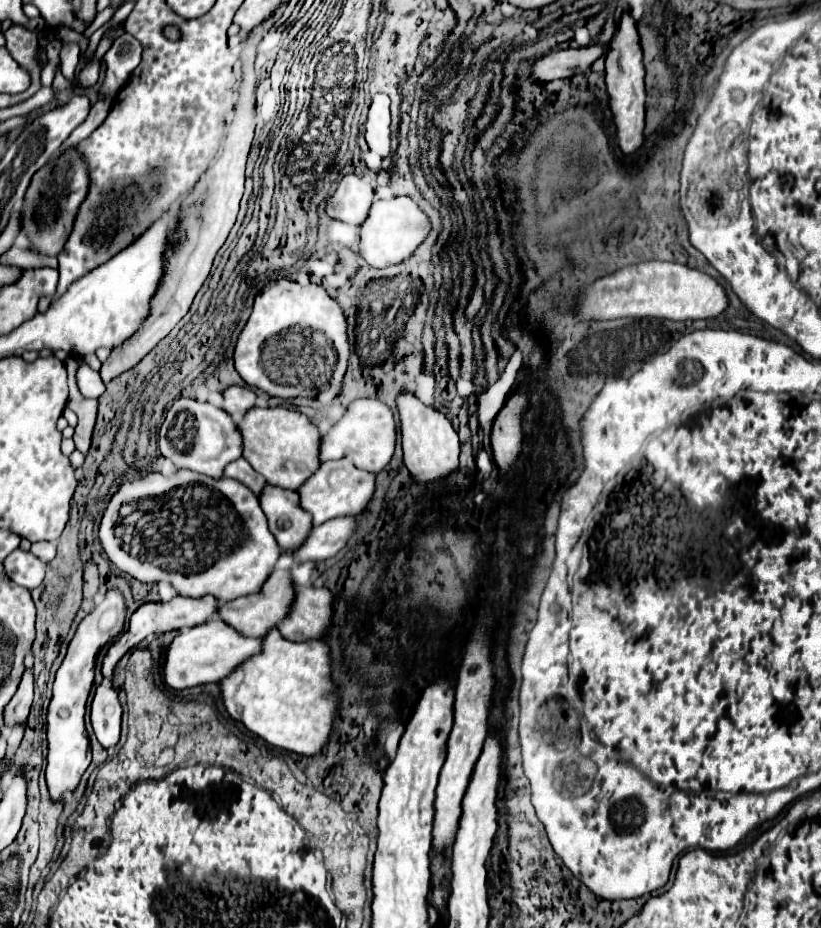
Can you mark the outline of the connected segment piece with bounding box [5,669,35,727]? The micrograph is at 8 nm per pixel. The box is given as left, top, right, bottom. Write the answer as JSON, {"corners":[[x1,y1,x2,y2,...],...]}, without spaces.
{"corners":[[25,669,23,679,19,683,19,689,15,693,15,697,11,699,11,703,5,709,5,717,7,717,7,727,13,727,15,723,23,723,27,721,29,715,29,707,33,701,33,669]]}

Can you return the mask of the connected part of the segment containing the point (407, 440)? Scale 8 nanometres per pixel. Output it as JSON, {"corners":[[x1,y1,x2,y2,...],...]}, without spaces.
{"corners":[[401,391,395,397,397,409,399,409,399,421,401,421,401,441,403,441,403,463,413,475,413,479,427,483,427,481,439,481,447,477,451,471,459,465,459,437,447,417,421,403,413,393]]}

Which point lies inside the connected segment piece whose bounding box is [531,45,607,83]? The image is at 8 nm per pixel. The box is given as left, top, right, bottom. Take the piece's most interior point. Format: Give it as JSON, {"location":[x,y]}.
{"location":[563,64]}

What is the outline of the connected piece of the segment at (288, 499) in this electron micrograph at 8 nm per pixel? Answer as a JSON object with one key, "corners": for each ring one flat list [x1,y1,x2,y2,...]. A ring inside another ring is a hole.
{"corners":[[267,483,267,491,263,491,259,505,283,551,291,551,305,541,311,531,311,515,299,507,299,495,295,495,295,491,283,491]]}

